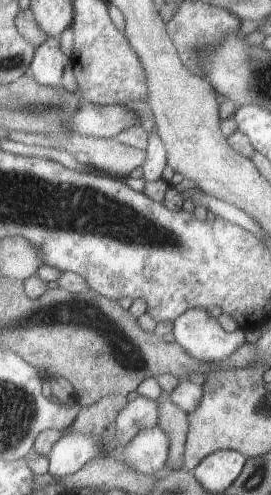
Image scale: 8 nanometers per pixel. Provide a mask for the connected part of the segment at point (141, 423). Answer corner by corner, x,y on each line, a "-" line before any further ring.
140,396
128,402
126,408
116,417
117,441
126,443
145,427
158,425
158,400

